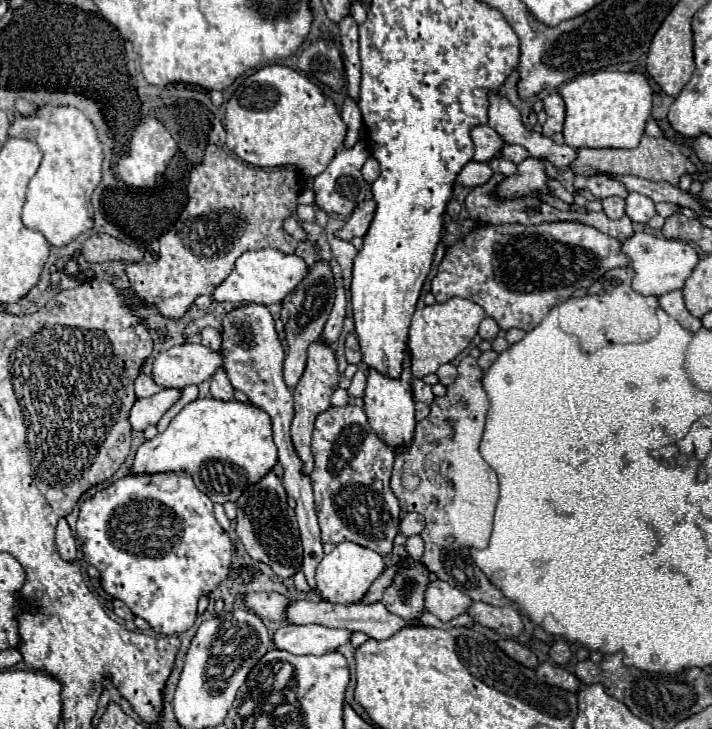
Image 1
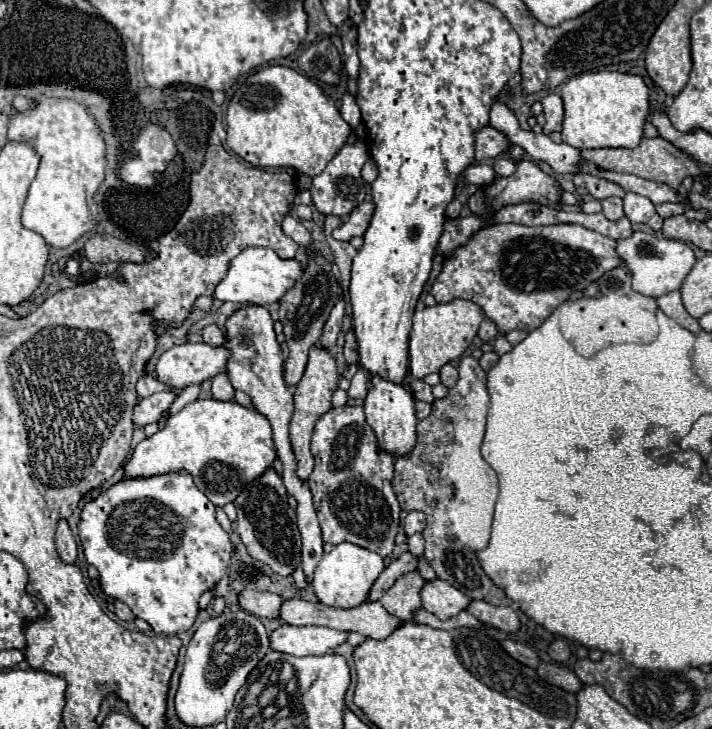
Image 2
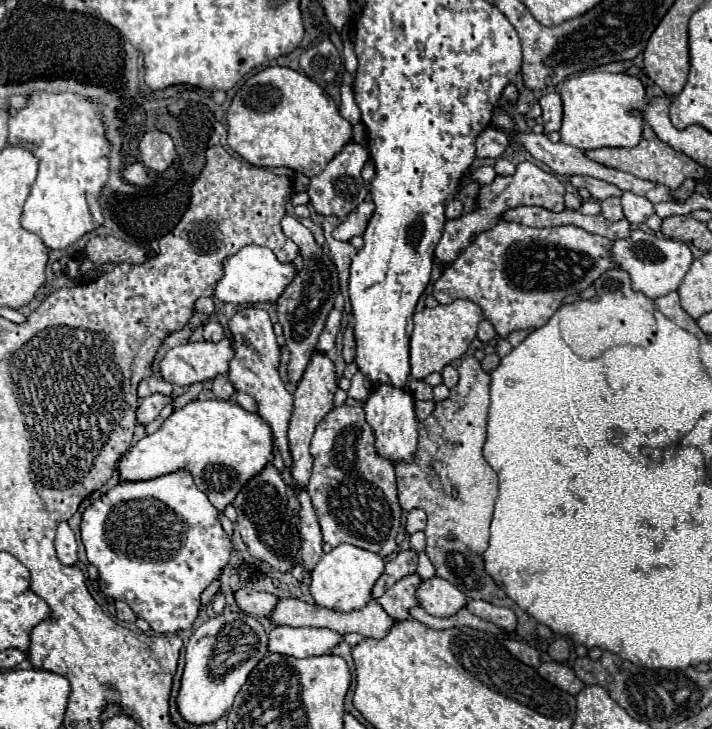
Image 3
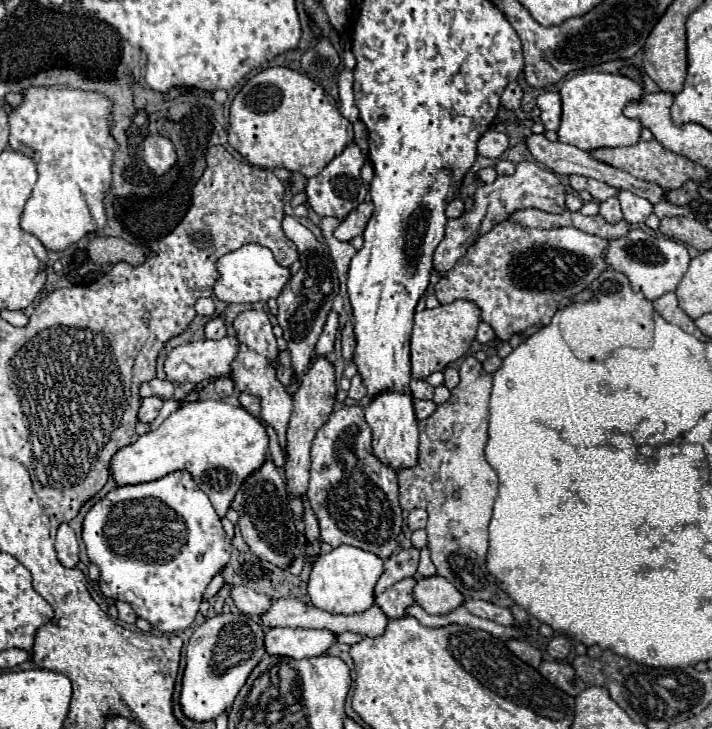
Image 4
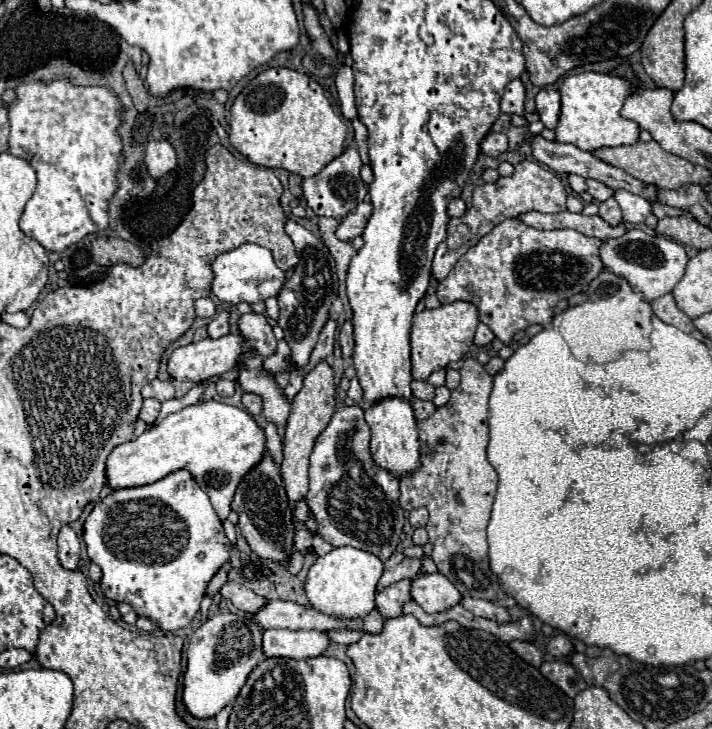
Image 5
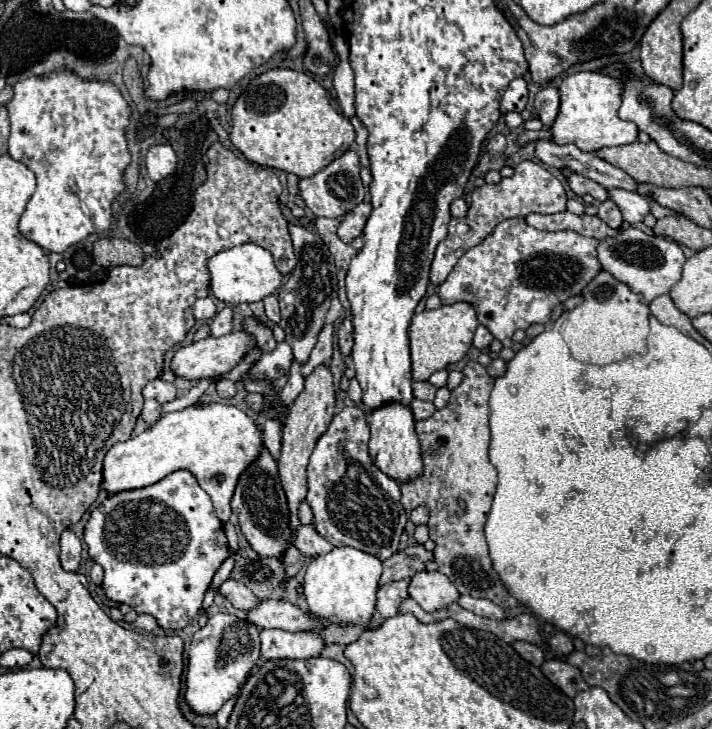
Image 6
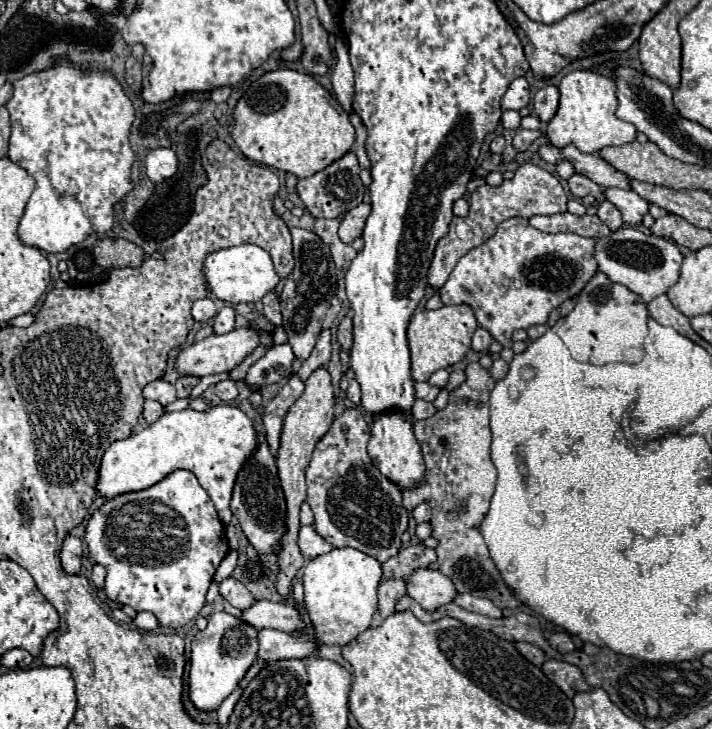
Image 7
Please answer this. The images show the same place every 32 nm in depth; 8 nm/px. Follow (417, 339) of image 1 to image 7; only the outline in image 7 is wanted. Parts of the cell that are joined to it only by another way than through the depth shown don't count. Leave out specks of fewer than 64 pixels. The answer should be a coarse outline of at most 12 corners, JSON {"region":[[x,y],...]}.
{"region":[[460,306],[422,310],[408,324],[412,378],[460,362],[478,324]]}

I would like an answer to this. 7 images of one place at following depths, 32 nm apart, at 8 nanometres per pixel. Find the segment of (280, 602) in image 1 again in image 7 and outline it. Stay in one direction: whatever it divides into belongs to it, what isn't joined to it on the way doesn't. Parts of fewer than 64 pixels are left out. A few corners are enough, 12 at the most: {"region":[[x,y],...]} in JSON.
{"region":[[234,578],[220,582],[220,594],[234,608],[252,606],[250,592]]}

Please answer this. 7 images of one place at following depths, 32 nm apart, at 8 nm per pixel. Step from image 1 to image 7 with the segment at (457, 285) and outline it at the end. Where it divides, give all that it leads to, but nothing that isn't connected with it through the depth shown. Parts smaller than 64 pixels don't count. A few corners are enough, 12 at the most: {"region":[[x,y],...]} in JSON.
{"region":[[508,218],[440,288],[504,348],[596,274],[594,240]]}

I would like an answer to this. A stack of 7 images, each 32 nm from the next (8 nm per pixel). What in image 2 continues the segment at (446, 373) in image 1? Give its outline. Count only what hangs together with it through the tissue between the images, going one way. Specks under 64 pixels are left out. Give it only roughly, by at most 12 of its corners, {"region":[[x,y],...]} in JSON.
{"region":[[452,364],[440,370],[442,384],[452,388],[458,380],[458,370]]}

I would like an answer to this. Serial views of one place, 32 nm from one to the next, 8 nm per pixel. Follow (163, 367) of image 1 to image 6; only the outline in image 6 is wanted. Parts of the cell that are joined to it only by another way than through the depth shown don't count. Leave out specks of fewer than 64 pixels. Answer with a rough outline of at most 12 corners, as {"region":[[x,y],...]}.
{"region":[[244,330],[178,348],[172,370],[200,380],[230,372],[256,340]]}

